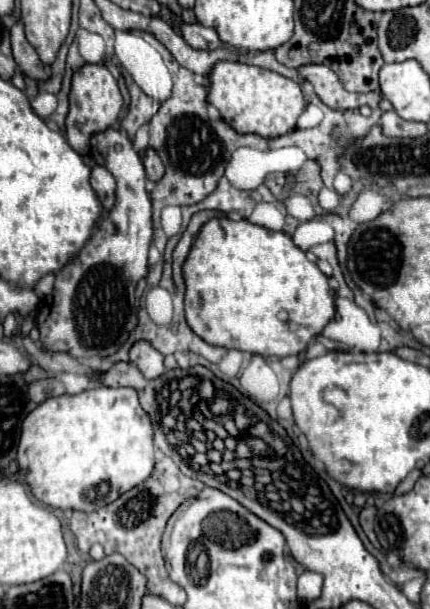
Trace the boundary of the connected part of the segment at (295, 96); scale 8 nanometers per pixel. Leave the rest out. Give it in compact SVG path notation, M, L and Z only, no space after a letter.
M219 61L209 73L209 81L211 85L207 101L215 105L225 123L229 123L241 135L255 133L261 135L263 139L275 139L287 135L295 131L297 119L307 107L301 87L295 81L255 65Z

